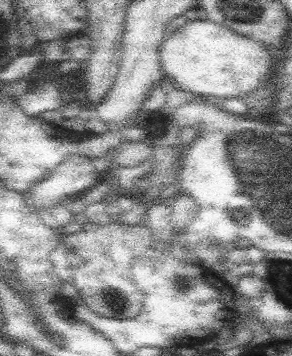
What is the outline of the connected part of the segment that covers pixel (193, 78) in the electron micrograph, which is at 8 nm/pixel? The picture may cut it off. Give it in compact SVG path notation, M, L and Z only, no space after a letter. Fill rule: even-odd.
M189 21L179 27L175 33L166 36L159 48L159 57L164 76L174 84L191 91L197 96L229 99L238 97L245 99L255 88L263 86L270 75L273 62L271 53L265 51L265 45L247 39L229 27L214 21Z

